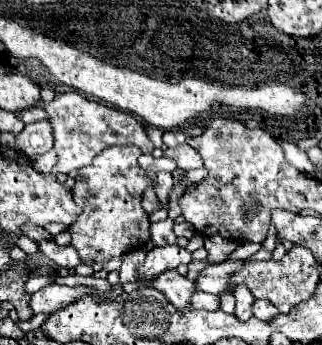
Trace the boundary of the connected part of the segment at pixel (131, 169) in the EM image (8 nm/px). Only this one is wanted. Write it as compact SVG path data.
M111 146L107 150L103 150L99 156L95 156L95 160L81 168L77 174L77 182L73 186L73 198L75 204L79 204L83 208L79 220L69 228L71 234L71 246L77 250L79 260L83 264L93 264L93 262L109 262L115 256L123 256L125 252L143 246L149 240L149 216L141 210L141 196L145 192L145 188L151 184L151 178L139 168L137 164L137 154L135 154L135 146Z

